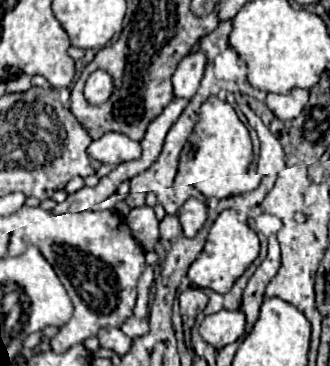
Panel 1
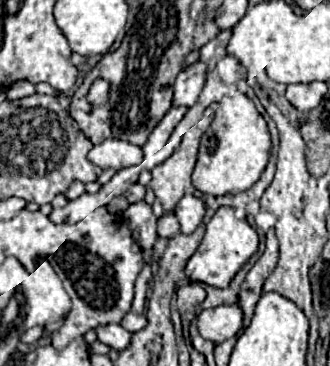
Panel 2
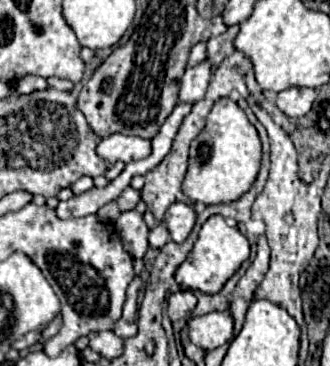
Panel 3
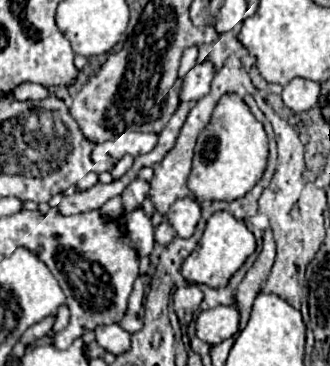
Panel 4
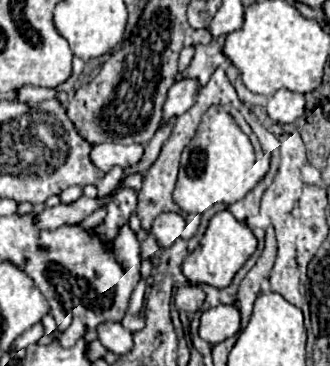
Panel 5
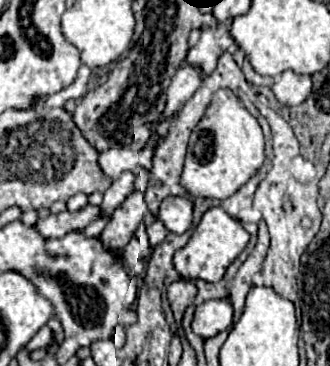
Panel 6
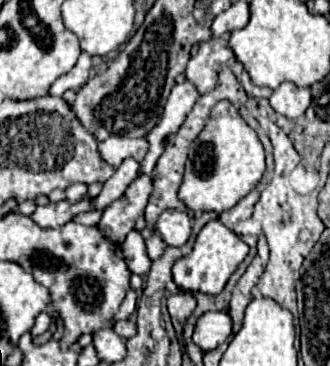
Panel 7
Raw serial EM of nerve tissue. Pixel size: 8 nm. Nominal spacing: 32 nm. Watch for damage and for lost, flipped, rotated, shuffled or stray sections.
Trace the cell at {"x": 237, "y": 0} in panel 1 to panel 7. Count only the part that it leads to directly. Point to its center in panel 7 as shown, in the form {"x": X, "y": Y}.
{"x": 235, "y": 18}

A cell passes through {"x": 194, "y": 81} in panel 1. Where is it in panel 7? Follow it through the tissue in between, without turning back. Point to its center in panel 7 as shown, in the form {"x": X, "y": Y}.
{"x": 183, "y": 99}

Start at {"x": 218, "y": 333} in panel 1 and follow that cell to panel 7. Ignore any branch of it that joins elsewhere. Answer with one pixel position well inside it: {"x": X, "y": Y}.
{"x": 215, "y": 328}

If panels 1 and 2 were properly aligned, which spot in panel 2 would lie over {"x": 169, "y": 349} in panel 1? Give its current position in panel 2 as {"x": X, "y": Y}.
{"x": 167, "y": 344}

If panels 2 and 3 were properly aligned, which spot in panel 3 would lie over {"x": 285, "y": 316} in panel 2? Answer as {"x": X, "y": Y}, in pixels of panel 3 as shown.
{"x": 276, "y": 323}

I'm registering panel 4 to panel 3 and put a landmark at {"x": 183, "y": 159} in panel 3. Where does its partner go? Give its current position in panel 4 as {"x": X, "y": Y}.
{"x": 189, "y": 153}

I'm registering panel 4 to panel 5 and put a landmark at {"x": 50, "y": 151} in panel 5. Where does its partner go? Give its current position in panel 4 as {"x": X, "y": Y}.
{"x": 52, "y": 151}

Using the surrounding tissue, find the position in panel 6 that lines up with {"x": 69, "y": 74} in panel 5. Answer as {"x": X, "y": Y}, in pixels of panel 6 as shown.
{"x": 77, "y": 80}

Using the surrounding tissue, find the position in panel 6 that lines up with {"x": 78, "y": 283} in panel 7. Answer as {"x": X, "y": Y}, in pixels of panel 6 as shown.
{"x": 78, "y": 295}

